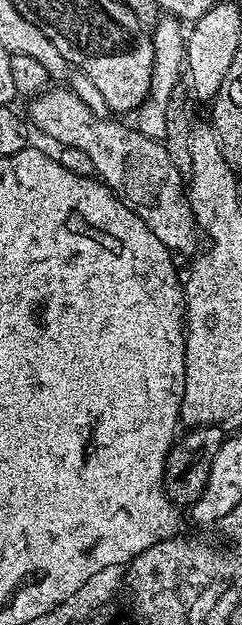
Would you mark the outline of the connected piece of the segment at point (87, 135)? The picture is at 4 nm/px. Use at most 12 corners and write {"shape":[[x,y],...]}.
{"shape":[[51,87],[29,123],[97,179],[171,253],[199,247],[167,145]]}

